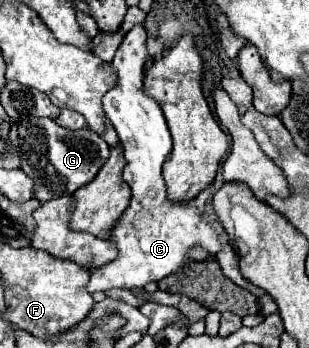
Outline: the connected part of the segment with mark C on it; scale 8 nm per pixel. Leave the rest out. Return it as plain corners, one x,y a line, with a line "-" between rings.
136,25
124,35
122,45
112,59
118,83
102,97
104,113
112,121
124,147
124,157
128,161
124,167
124,181
132,189
132,199
110,233
110,241
118,249
118,257
96,271
90,271
90,281
86,285
88,293
110,291
116,287
144,287
150,281
160,281
166,275
182,271
182,267
190,261
186,257
188,249
198,245
210,255
220,251
216,231
198,215
194,203
170,203
166,197
162,163
172,149
172,137
160,105
144,95
142,81
146,61
146,29
144,25

